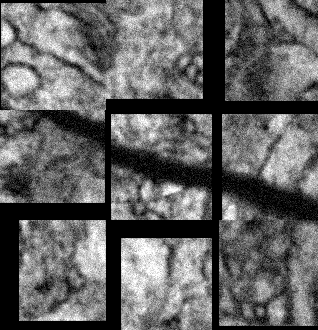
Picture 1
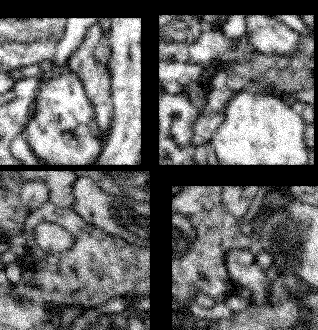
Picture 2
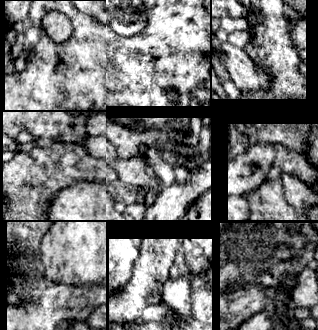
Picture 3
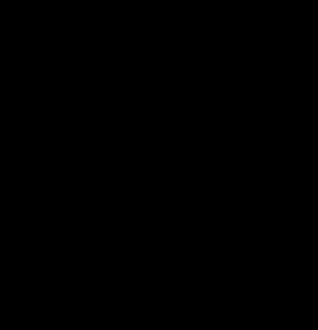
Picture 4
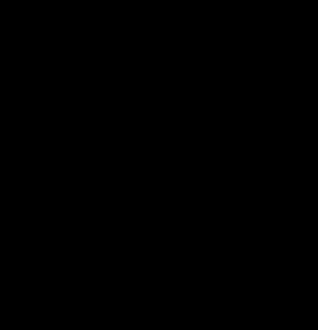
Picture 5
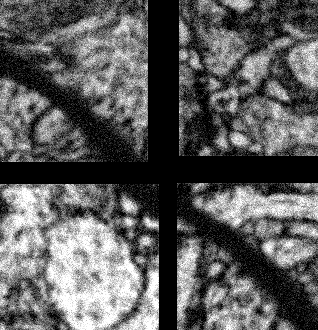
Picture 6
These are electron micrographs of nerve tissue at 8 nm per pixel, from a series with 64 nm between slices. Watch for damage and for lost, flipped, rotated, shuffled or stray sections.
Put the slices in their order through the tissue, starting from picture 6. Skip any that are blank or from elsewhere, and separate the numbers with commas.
6, 3, 1, 2

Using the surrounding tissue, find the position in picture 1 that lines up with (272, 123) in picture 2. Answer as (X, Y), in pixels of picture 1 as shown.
(137, 256)

